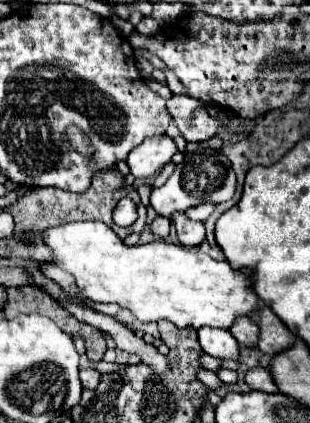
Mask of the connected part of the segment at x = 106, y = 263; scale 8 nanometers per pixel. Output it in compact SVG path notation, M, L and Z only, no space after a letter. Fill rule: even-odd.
M84 221L84 223L66 223L66 225L60 225L60 227L52 227L52 229L46 229L46 231L42 231L42 239L44 239L44 243L48 245L48 249L52 251L52 259L48 261L48 263L52 263L52 265L56 265L56 267L60 267L60 269L64 269L64 271L68 271L76 281L76 289L86 297L86 299L90 299L90 301L96 301L96 303L116 303L116 305L120 305L120 307L126 307L126 309L130 309L132 313L134 313L134 317L136 319L140 319L140 321L160 321L160 319L168 319L168 321L172 321L174 325L178 325L178 327L194 327L194 329L200 329L200 327L204 327L204 325L208 325L208 327L220 327L220 329L230 329L230 325L234 323L234 319L238 317L238 315L250 315L252 313L252 309L256 311L258 309L258 297L254 295L254 291L250 289L250 285L248 285L248 273L250 271L234 271L232 267L230 267L230 263L228 261L214 261L210 255L206 255L206 253L202 253L202 251L190 251L190 249L184 249L184 247L180 247L180 245L172 245L172 243L166 243L166 241L162 241L162 239L156 239L156 241L152 241L152 243L144 243L144 245L126 245L110 227L106 227L104 223L98 223L98 221Z

